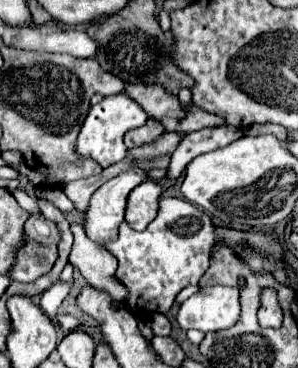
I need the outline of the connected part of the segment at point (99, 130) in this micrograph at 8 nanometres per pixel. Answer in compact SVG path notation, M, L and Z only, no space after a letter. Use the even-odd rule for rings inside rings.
M125 94L105 96L97 106L91 106L91 110L85 118L85 124L79 132L79 138L75 142L75 152L81 158L91 158L101 168L107 168L127 156L123 136L133 128L145 126L145 120L147 120L147 114L139 106L135 106L135 102L129 102L129 98L125 98Z

